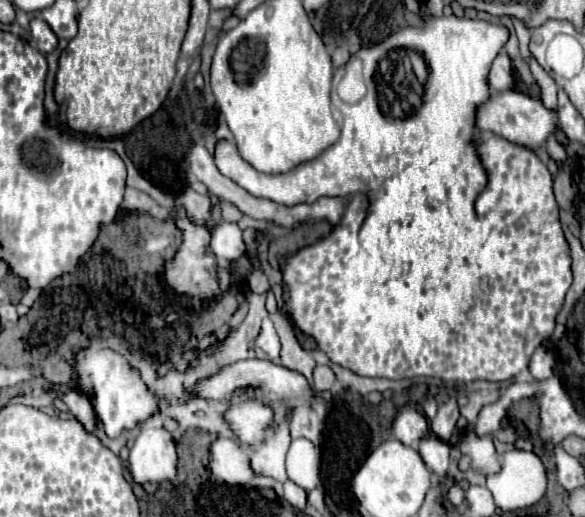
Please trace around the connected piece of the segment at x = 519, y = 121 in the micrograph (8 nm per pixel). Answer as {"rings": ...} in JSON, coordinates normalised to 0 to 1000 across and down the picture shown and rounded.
{"rings":[[[860,176],[860,180],[839,180],[836,195],[822,199],[812,215],[812,250],[815,253],[843,253],[846,261],[897,280],[904,288],[925,284],[932,269],[949,253],[952,246],[952,222],[928,207],[921,191],[908,191],[894,180],[880,176]]]}

